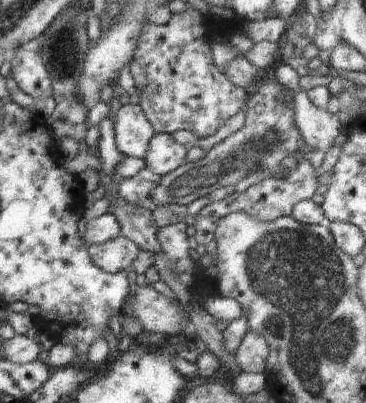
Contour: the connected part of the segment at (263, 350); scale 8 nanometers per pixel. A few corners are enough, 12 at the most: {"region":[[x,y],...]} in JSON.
{"region":[[248,330],[234,352],[241,372],[265,373],[269,347]]}

